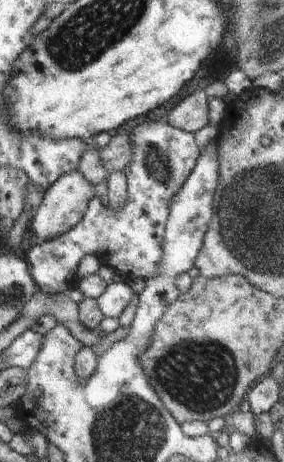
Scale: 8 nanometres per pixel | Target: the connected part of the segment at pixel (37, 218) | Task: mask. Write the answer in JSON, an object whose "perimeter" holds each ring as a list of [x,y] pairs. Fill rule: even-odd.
{"perimeter":[[[80,171],[62,174],[46,189],[42,204],[30,221],[32,232],[37,236],[38,242],[52,240],[56,236],[70,232],[72,228],[76,228],[76,224],[80,224],[80,220],[84,218],[84,213],[87,211],[92,197],[94,197],[94,187],[80,174]]]}

